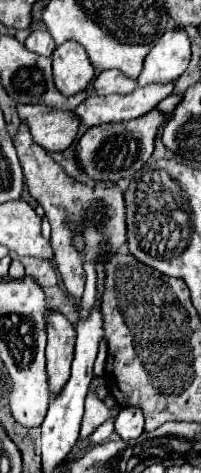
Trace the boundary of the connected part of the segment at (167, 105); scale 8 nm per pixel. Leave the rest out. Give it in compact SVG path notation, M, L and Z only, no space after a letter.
M173 93L169 99L161 101L161 103L157 105L157 109L165 111L165 113L173 113L173 109L175 109L175 107L181 103L181 99L183 99L183 93Z

